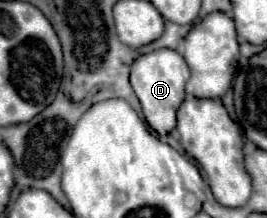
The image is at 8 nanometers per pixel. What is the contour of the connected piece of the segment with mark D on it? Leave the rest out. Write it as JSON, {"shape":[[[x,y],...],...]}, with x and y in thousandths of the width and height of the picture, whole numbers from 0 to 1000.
{"shape":[[[603,220],[566,248],[521,257],[491,303],[491,394],[528,468],[536,532],[573,606],[596,624],[633,615],[655,587],[655,514],[693,450],[693,385],[708,367],[708,303],[655,229]]]}

